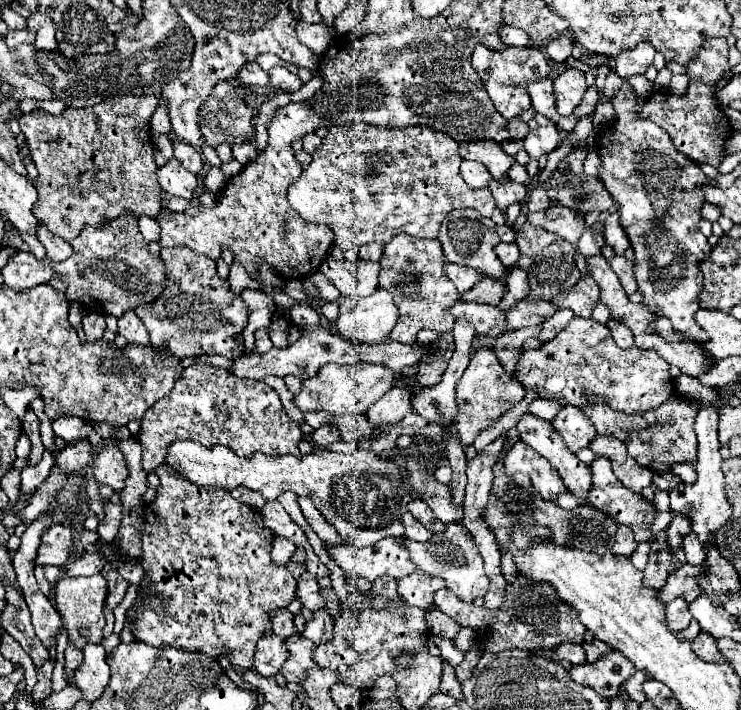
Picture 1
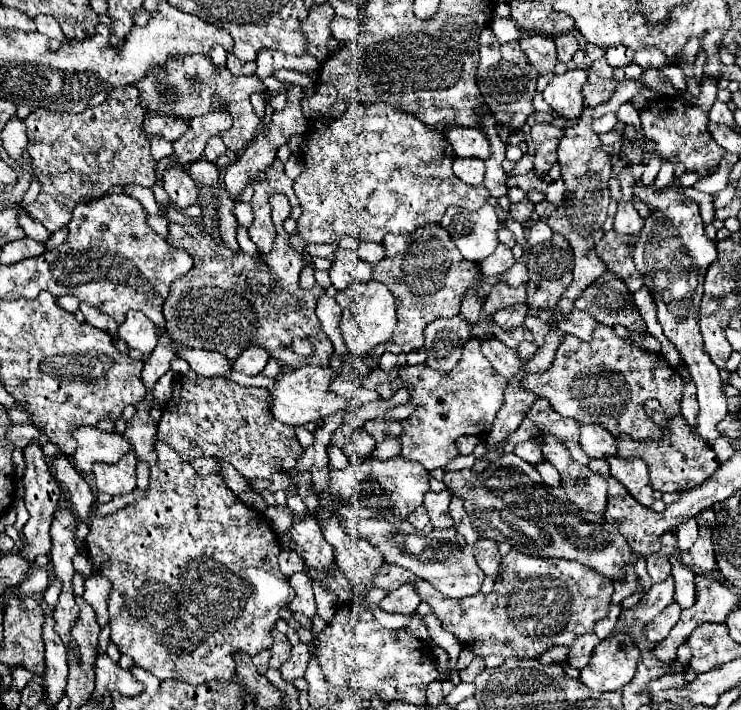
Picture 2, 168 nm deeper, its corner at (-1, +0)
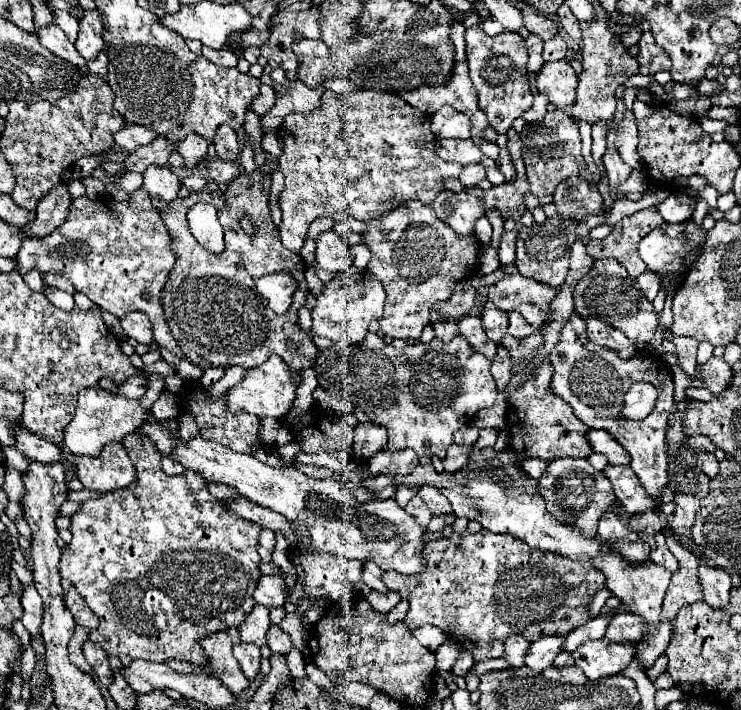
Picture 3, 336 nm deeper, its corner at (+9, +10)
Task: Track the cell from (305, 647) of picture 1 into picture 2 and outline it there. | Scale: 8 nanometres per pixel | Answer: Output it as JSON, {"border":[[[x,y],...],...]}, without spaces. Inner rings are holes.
{"border":[[[271,630],[271,636],[273,636],[273,646],[271,646],[271,660],[269,660],[269,666],[271,668],[279,668],[289,656],[291,656],[291,644],[289,640],[277,632],[277,630]]]}

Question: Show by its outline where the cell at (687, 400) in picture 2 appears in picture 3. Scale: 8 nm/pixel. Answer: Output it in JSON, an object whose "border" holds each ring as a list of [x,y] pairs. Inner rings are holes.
{"border":[[[703,435],[691,436],[687,439],[690,448],[697,450],[705,450],[706,452],[714,453],[715,446],[709,438]]]}

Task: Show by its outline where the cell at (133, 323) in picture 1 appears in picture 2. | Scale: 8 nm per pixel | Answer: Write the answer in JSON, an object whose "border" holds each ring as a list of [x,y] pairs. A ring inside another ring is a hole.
{"border":[[[137,310],[127,312],[125,322],[119,326],[119,336],[129,344],[129,348],[143,354],[153,352],[157,346],[157,326]]]}

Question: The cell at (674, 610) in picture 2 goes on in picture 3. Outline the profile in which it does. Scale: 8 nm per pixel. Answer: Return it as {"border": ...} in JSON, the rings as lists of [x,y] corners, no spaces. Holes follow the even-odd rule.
{"border":[[[617,614],[611,622],[609,628],[605,632],[605,636],[611,642],[637,642],[643,638],[643,630],[645,630],[645,620],[641,616],[633,616],[629,614]]]}

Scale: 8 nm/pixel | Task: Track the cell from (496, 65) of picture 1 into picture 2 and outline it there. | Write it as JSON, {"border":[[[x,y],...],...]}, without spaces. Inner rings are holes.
{"border":[[[485,28],[479,36],[479,66],[477,66],[477,86],[479,92],[501,126],[517,132],[527,122],[527,118],[535,112],[533,96],[535,96],[535,82],[537,74],[535,68],[527,62],[527,56],[521,52],[517,42],[499,44],[495,34]]]}

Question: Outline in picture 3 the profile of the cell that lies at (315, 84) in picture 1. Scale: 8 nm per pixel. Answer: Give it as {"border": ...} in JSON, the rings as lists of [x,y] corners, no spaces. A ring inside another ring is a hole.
{"border":[[[261,84],[261,92],[259,92],[259,96],[253,100],[253,104],[251,104],[249,108],[251,108],[257,116],[265,116],[265,114],[275,106],[275,102],[277,102],[277,96],[275,96],[273,88],[267,86],[267,84]]]}

